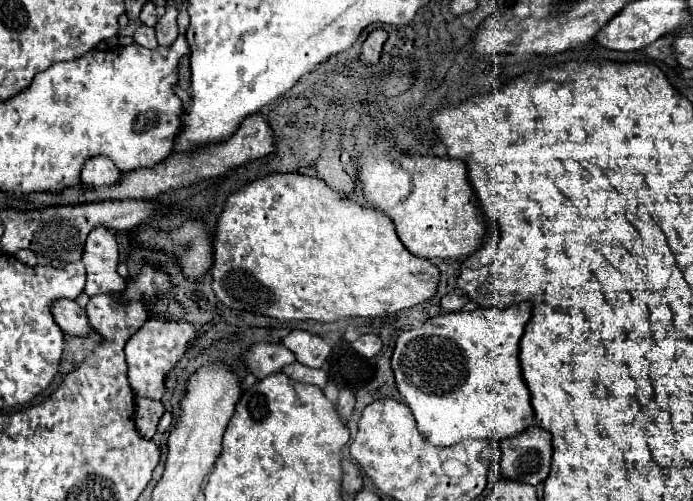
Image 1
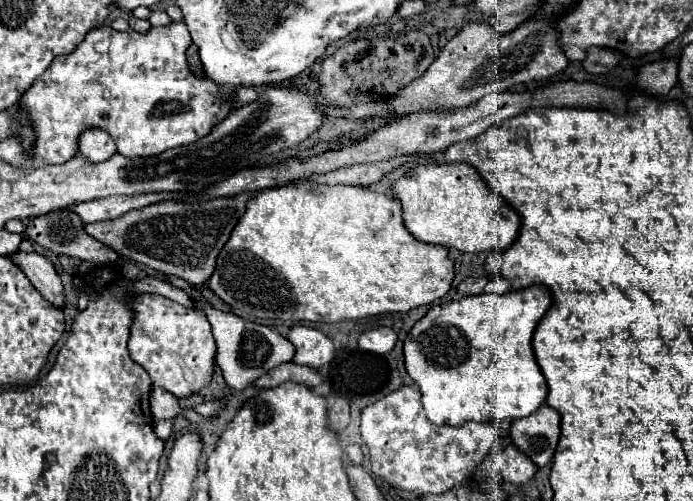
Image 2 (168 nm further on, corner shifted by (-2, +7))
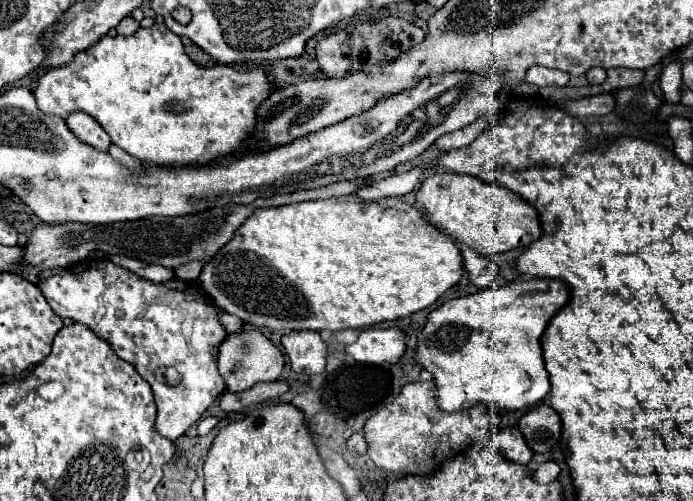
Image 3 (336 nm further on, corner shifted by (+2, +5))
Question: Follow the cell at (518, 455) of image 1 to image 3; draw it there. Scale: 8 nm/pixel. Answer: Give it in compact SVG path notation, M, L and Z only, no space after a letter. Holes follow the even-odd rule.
M541 403L519 419L519 429L533 453L549 453L561 435L561 419L555 409Z

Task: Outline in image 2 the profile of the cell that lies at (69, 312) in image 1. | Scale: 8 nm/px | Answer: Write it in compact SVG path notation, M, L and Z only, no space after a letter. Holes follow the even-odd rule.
M15 251L9 257L27 275L27 279L33 283L33 287L43 293L43 297L47 301L51 301L53 305L63 309L63 299L65 299L63 285L61 285L61 279L59 279L53 263L47 257L35 253L35 251L31 251L31 253Z

